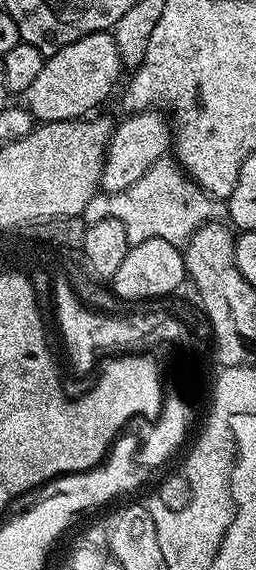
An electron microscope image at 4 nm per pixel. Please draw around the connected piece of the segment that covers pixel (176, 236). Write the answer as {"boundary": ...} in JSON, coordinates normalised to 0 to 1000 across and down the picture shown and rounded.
{"boundary":[[[680,277],[613,281],[496,335],[391,339],[332,360],[320,374],[332,393],[441,381],[488,395],[488,416],[523,430],[551,423],[625,419],[688,430],[727,428],[746,411],[805,391],[883,386],[895,363],[875,351],[836,349],[750,318],[746,309],[699,291]]]}

